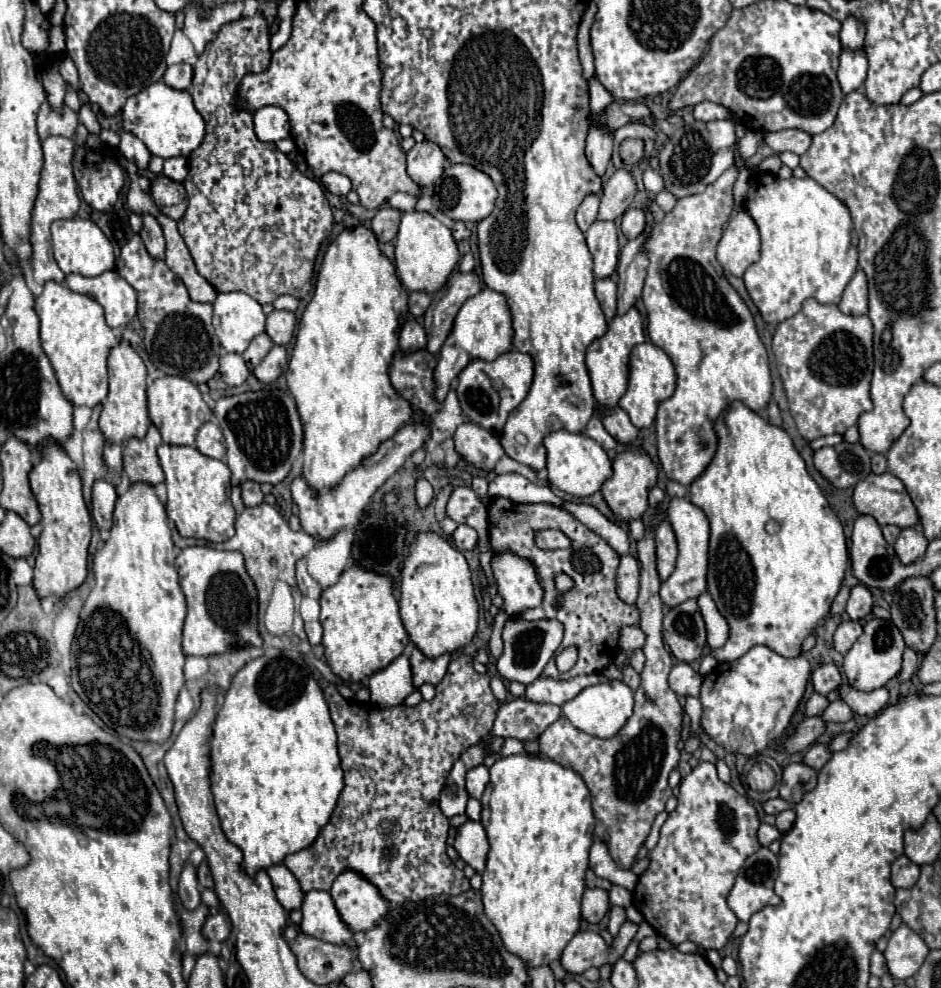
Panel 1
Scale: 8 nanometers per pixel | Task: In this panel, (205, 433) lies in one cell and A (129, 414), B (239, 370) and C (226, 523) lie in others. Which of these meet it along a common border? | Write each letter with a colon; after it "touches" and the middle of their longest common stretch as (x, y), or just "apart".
A: apart
B: apart
C: touches (207, 455)

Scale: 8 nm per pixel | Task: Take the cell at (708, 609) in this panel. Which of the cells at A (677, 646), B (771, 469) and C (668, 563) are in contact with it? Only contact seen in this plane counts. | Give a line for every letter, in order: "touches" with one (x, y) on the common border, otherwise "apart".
A: touches (703, 622)
B: touches (722, 617)
C: apart

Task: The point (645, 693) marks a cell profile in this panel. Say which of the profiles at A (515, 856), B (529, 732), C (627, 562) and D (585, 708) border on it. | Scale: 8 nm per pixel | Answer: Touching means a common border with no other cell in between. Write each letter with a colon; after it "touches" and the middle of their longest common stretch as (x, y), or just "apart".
A: touches (584, 783)
B: touches (547, 727)
C: touches (639, 580)
D: touches (597, 735)

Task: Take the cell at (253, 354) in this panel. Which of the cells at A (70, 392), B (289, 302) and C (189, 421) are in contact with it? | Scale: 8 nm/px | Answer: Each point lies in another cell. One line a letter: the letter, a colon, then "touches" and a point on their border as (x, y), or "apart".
A: apart
B: apart
C: apart

